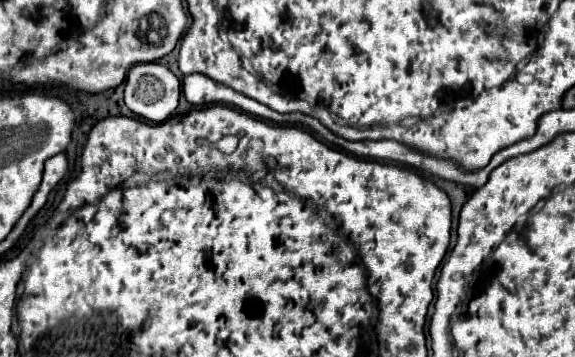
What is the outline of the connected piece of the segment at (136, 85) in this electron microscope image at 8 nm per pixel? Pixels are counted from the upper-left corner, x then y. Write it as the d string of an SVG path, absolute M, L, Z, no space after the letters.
M150 62L150 64L134 64L130 68L124 90L124 102L130 112L158 124L172 116L172 112L178 106L178 98L180 98L180 80L166 66L158 62Z

